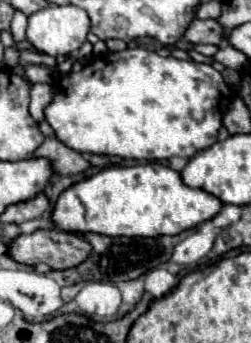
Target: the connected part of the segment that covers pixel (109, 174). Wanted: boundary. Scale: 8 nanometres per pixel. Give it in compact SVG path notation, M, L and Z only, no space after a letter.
M162 162L112 166L66 188L56 200L50 220L62 232L96 232L104 236L174 236L218 214L220 200L204 190L188 188L180 174Z

